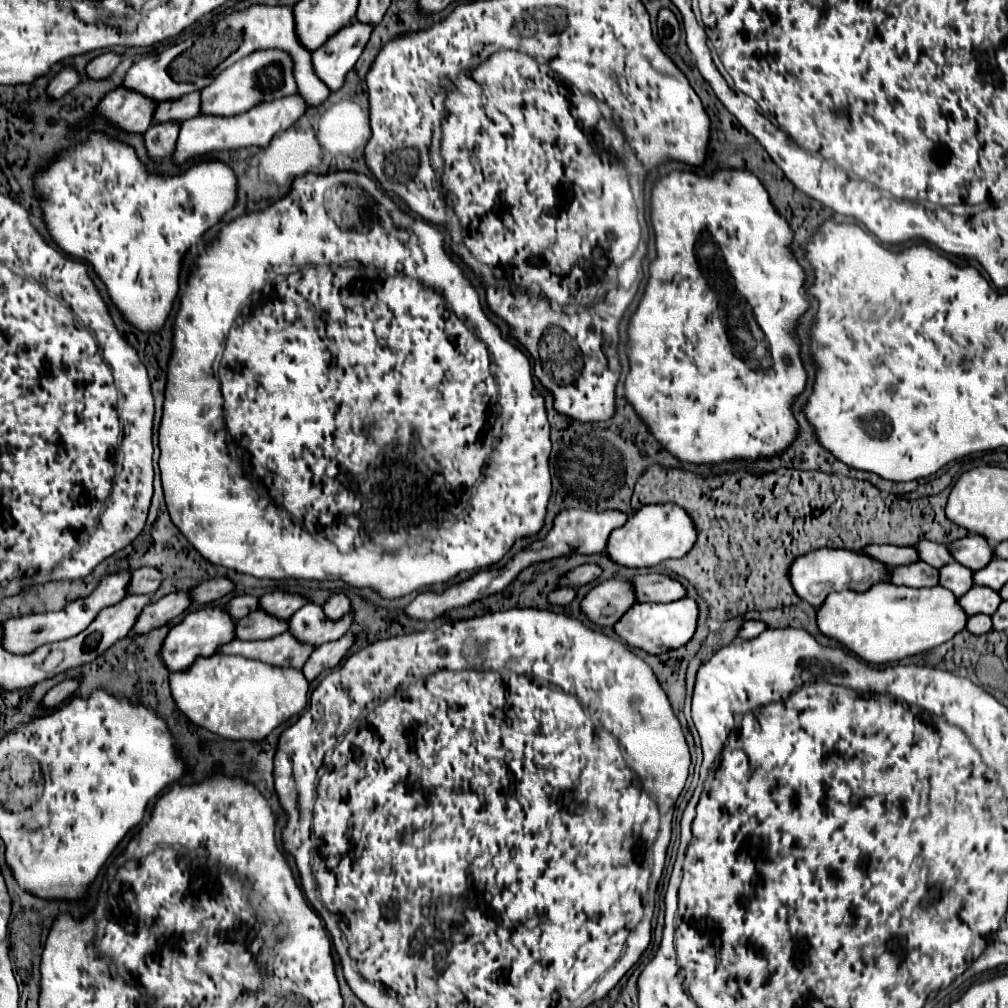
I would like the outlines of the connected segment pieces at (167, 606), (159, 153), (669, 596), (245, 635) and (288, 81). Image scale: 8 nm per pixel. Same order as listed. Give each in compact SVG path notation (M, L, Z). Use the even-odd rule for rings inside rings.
M174 592L168 594L164 598L160 598L158 602L150 602L140 614L138 614L138 622L134 622L132 632L150 632L156 626L164 626L168 624L172 618L176 618L178 614L182 614L188 606L190 606L190 594L186 592Z
M158 124L158 126L150 126L144 132L144 144L150 160L158 162L174 152L178 130L180 130L178 124Z
M644 574L632 578L636 602L670 602L686 596L686 588L666 574Z
M254 610L236 622L234 638L238 638L238 640L266 640L266 638L278 636L286 630L288 630L286 622L272 620L272 616L264 616L264 612Z
M254 52L252 56L246 56L244 60L226 68L208 88L202 88L200 114L236 116L248 112L262 102L272 102L292 94L296 94L296 84L292 76L292 60L286 56L286 52Z

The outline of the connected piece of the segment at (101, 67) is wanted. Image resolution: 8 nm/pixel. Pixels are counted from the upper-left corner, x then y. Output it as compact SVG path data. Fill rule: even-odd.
M112 52L102 54L102 56L98 56L98 58L94 58L94 60L88 62L86 76L92 78L92 80L104 80L104 78L108 78L114 72L114 68L118 64L120 64L120 56L112 54Z

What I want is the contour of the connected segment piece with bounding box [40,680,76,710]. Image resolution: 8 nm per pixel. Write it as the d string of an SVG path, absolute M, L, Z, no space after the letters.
M64 680L64 682L60 682L58 686L54 686L46 696L44 696L44 702L40 704L42 708L56 708L56 706L60 706L72 692L76 690L76 680Z

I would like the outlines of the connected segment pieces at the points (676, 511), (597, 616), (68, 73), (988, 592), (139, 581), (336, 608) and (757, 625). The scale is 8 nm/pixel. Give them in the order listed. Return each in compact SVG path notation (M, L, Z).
M676 504L644 506L630 514L628 522L614 530L606 544L606 554L614 564L628 568L652 568L668 558L682 558L696 542L696 528L688 514Z
M606 580L598 586L594 586L582 600L580 610L588 616L590 622L606 628L606 626L614 626L616 620L634 604L632 600L632 588L628 588L628 580Z
M72 66L62 68L62 70L50 80L50 84L48 84L48 96L50 96L52 100L60 100L60 98L62 98L66 92L70 92L78 82L80 82L80 74L78 74Z
M972 586L964 596L958 598L958 604L966 612L966 616L976 616L976 614L992 616L1000 602L1002 600L996 590L980 588L980 586Z
M140 568L134 570L128 582L128 594L152 594L158 590L162 582L162 574L156 568Z
M332 594L332 598L324 604L324 614L328 620L336 622L350 612L350 600L346 594Z
M746 620L746 622L744 622L744 626L740 628L738 636L740 636L740 638L744 638L744 640L752 640L752 638L756 638L764 628L766 628L766 624L764 624L764 622Z

